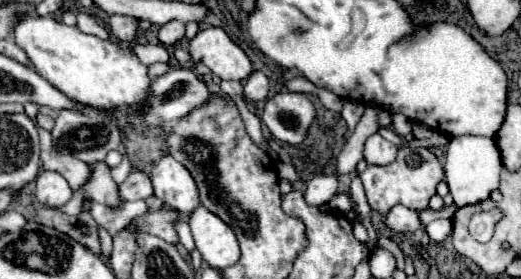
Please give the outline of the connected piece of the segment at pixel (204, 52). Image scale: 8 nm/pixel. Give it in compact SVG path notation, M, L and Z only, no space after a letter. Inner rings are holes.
M207 27L189 41L189 55L193 63L203 63L213 75L221 79L243 81L251 75L253 67L249 57L235 45L219 27Z

